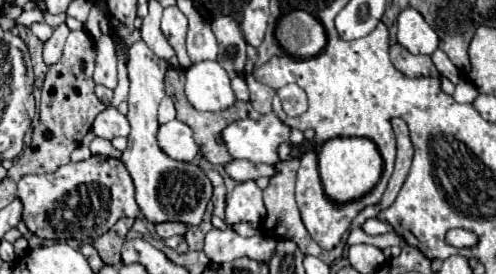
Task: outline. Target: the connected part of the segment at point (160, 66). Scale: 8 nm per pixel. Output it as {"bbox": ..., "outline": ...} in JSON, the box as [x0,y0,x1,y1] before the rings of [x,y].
{"bbox":[123,41,213,225],"outline":[[[137,41],[131,45],[129,49],[129,61],[127,61],[127,69],[129,69],[129,81],[131,81],[131,89],[129,89],[129,125],[131,125],[131,133],[129,133],[129,145],[123,151],[123,165],[127,167],[133,183],[135,183],[135,199],[141,207],[141,213],[151,221],[151,223],[165,223],[165,221],[181,221],[185,225],[199,225],[207,207],[207,201],[211,199],[213,193],[213,185],[207,179],[207,175],[203,173],[201,167],[193,165],[193,163],[181,163],[175,161],[171,157],[167,157],[159,145],[157,145],[157,107],[161,103],[161,99],[165,97],[165,85],[163,85],[163,77],[167,71],[169,63],[165,59],[155,57],[155,53],[151,53],[151,49],[143,43]]]}

